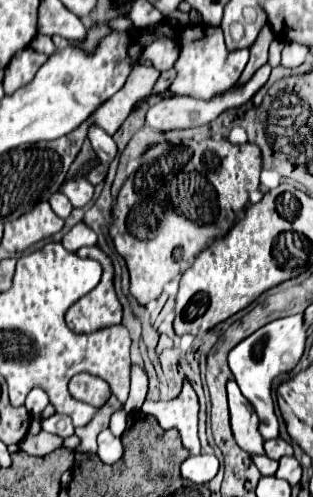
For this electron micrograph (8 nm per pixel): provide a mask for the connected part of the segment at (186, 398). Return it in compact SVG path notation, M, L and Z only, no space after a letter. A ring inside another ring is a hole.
M189 381L183 383L183 391L175 399L162 402L145 401L141 410L145 415L155 417L164 430L177 429L181 433L183 447L191 455L201 453L201 445L197 437L199 401Z

